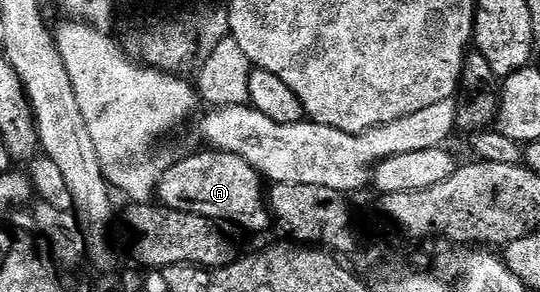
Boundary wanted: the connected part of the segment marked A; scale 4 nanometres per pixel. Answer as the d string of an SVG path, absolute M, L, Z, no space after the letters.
M202 149L202 154L189 154L170 165L157 184L160 205L172 210L195 212L218 223L234 222L245 230L265 230L271 226L271 214L263 199L263 179L243 156L231 152Z

